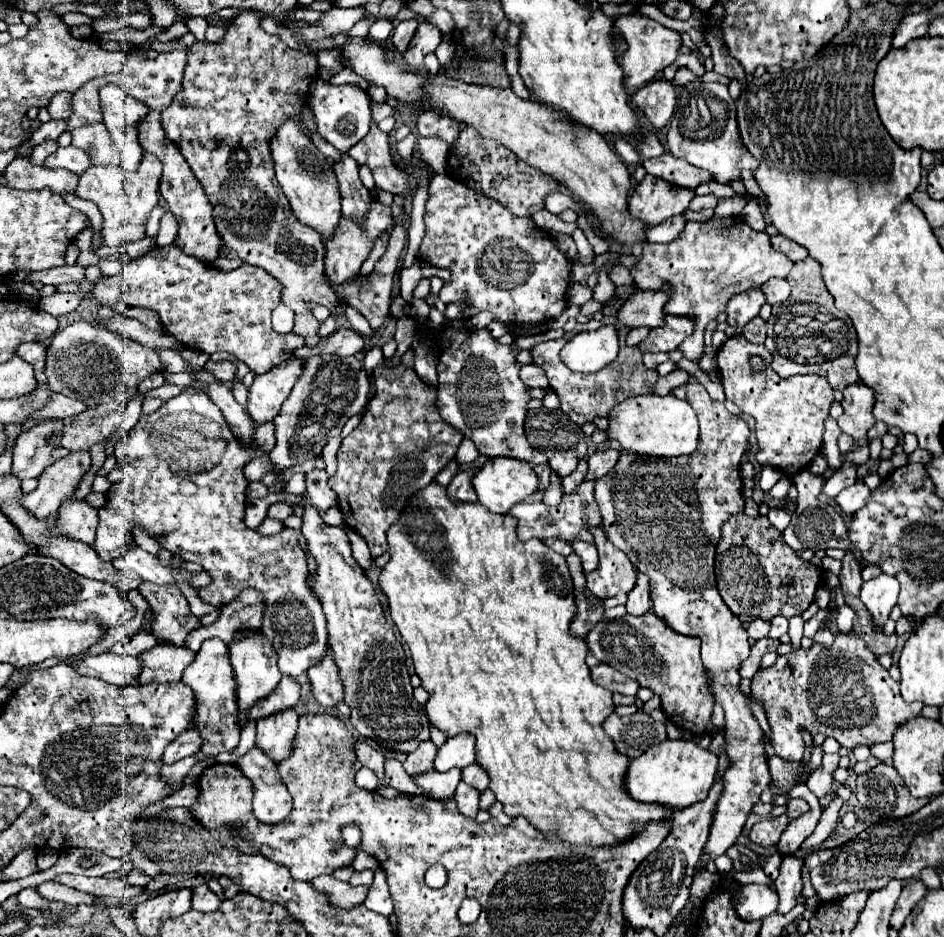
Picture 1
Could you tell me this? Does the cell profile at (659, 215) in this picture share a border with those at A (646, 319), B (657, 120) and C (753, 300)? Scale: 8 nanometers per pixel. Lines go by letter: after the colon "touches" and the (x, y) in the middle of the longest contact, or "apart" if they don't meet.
A: apart
B: apart
C: apart

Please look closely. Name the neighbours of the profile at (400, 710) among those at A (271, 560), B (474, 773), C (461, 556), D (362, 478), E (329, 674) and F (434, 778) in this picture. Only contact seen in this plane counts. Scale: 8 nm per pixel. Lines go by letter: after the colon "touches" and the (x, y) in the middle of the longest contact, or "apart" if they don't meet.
A: touches (321, 608)
B: apart
C: touches (427, 715)
D: touches (333, 491)
E: touches (338, 672)
F: apart

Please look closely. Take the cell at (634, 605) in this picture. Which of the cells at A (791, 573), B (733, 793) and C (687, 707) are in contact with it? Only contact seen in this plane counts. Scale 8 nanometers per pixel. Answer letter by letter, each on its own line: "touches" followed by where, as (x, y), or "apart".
A: apart
B: touches (649, 586)
C: touches (640, 614)

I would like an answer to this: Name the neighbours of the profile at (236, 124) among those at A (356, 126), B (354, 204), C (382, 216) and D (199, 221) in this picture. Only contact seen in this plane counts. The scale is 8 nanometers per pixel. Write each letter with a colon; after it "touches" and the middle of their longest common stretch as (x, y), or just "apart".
A: touches (309, 87)
B: apart
C: touches (324, 255)
D: touches (196, 179)

